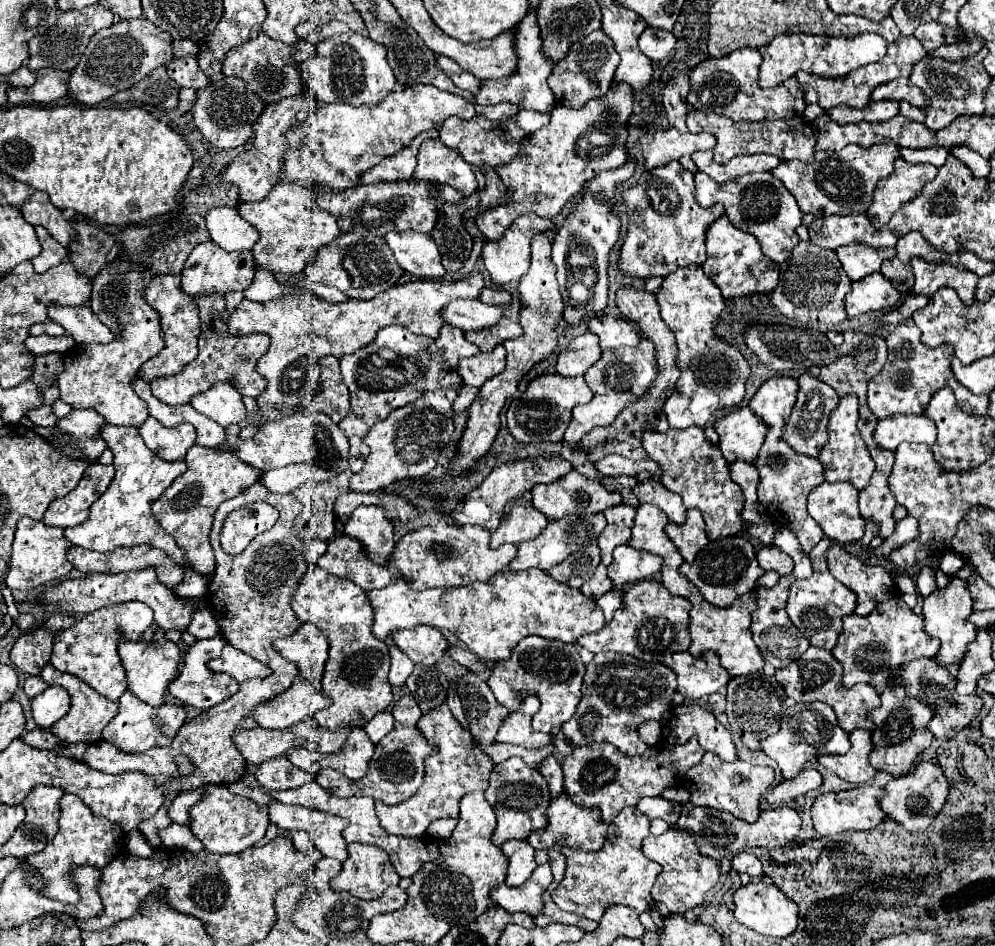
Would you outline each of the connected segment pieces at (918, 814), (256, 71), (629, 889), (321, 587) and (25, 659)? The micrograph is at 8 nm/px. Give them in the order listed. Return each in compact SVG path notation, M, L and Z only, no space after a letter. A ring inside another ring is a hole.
M919 762L917 768L913 768L909 774L891 778L887 782L885 790L887 790L887 794L881 798L883 812L889 818L903 824L909 832L917 832L917 830L925 830L933 822L933 818L939 814L939 810L943 808L945 798L949 794L949 782L937 764Z
M259 34L257 38L245 42L243 46L233 48L225 60L223 60L223 74L225 76L235 76L241 78L247 86L249 92L257 94L265 104L273 104L279 102L283 98L289 96L297 96L303 90L303 82L301 82L301 72L297 68L295 62L295 54L297 54L297 46L289 46L289 44L281 44L273 38L269 38L267 34Z
M625 808L617 814L617 818L609 824L609 836L599 852L583 852L583 850L567 850L567 870L563 882L551 894L553 902L565 910L575 912L591 920L601 920L603 912L611 904L625 904L633 910L649 912L653 906L651 886L661 872L661 866L641 852L641 840L649 836L649 818L641 814L637 808Z
M315 566L313 570L309 570L305 574L301 584L297 586L297 592L291 600L291 606L293 606L293 610L301 622L313 622L329 638L329 652L331 654L329 654L329 660L325 664L323 694L327 694L331 698L331 706L323 710L325 722L321 720L319 724L329 728L329 730L335 730L337 726L343 726L343 724L363 728L375 714L385 712L393 700L391 684L387 682L389 650L387 650L385 642L373 638L373 632L369 630L369 622L373 622L373 606L369 606L367 592L361 590L357 584L353 584L345 578L337 578L337 576L321 570L319 566Z
M55 612L55 614L51 614L51 618L47 622L43 622L41 626L37 626L33 632L25 632L13 644L13 648L9 652L9 658L11 658L13 666L19 668L19 670L23 670L25 674L37 676L41 672L41 668L51 658L55 630L59 630L63 626L71 626L73 622L75 622L73 616Z

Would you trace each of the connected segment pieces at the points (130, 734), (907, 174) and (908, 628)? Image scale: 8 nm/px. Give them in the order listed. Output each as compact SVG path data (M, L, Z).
M127 690L119 698L117 718L103 730L103 740L115 744L123 752L145 752L153 746L167 746L173 740L173 736L177 734L177 730L181 728L181 724L185 722L185 718L187 718L187 712L179 704L167 704L165 702L159 708L149 706L149 704L141 702L139 698L135 698L135 694L131 690Z
M905 160L895 162L891 176L881 178L873 192L873 202L867 210L869 220L875 228L883 228L889 218L901 208L901 204L913 200L925 182L937 176L937 168L929 164L909 164Z
M893 596L879 604L869 616L845 616L843 632L833 656L843 666L843 686L887 684L893 674L907 662L917 658L933 658L939 652L939 642L923 632L923 618L915 614L899 596Z

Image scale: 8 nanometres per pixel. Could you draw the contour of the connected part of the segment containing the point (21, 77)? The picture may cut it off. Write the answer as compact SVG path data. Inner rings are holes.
M21 66L19 70L15 70L13 74L7 76L7 82L9 82L11 86L15 86L15 88L29 88L29 86L33 86L33 82L35 82L35 74L29 72L27 66Z

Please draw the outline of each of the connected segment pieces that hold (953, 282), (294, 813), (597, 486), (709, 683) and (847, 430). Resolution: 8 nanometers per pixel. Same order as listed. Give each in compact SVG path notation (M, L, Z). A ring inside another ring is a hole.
M911 258L911 268L915 274L915 294L923 296L933 296L941 286L953 288L959 298L971 306L975 302L973 288L977 286L979 276L963 268L961 264L951 264L951 262L925 262L923 258Z
M277 800L269 802L269 818L280 830L303 830L311 836L321 854L337 858L339 862L347 860L347 844L341 836L347 826L345 818L321 812L317 808L305 806L287 806Z
M571 470L569 474L561 476L559 480L551 482L551 484L537 484L531 490L533 494L533 506L543 512L549 520L557 520L563 518L567 514L577 514L577 516L589 516L589 514L599 514L622 503L622 497L619 492L609 492L601 480L591 480L583 474L579 474L577 470Z
M677 652L673 654L671 668L679 680L677 692L691 700L699 700L701 696L713 694L719 688L727 686L727 682L731 680L729 672L721 666L717 654L713 652L701 656L691 656L689 652Z
M849 394L849 396L841 396L837 408L831 412L829 416L829 440L827 444L821 448L819 460L825 466L825 478L829 482L851 482L855 484L859 490L863 486L867 486L873 470L875 470L875 462L867 452L865 440L861 438L859 430L857 430L857 396Z

